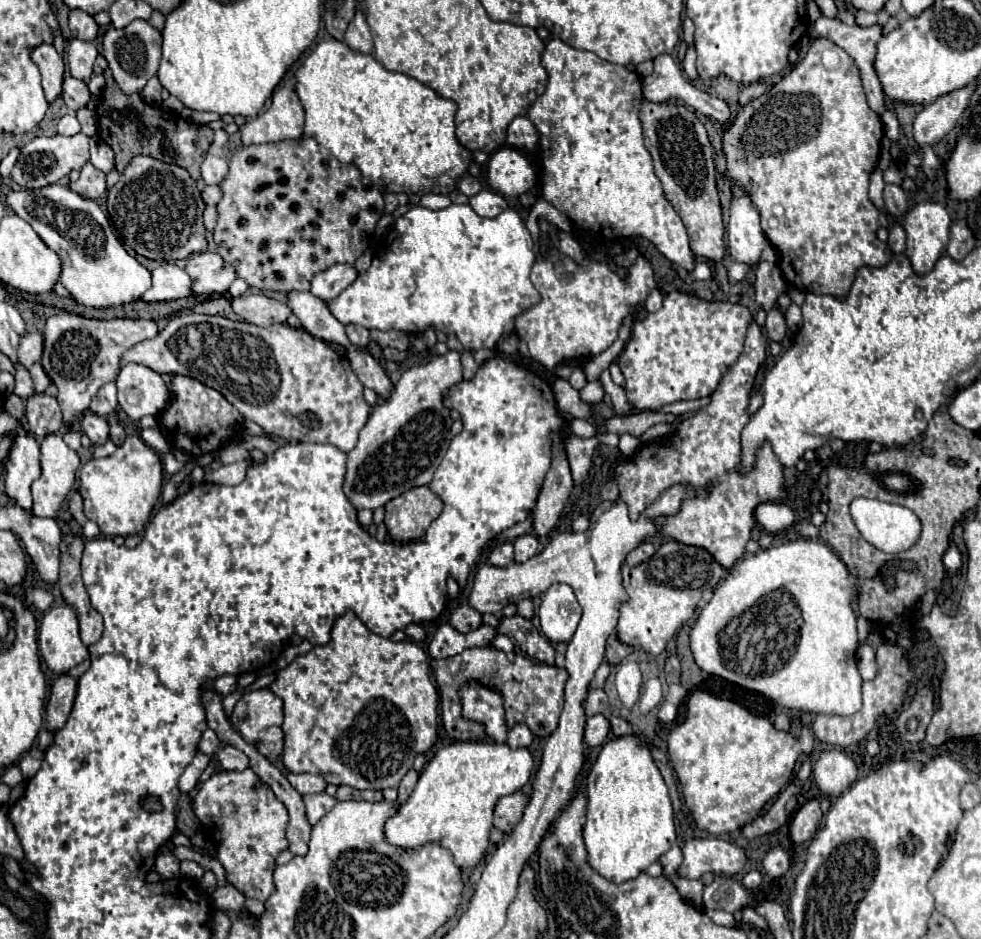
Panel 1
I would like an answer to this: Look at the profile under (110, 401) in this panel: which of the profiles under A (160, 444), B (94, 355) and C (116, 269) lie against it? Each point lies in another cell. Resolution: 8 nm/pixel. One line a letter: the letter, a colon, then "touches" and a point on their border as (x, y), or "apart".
A: apart
B: touches (98, 392)
C: apart

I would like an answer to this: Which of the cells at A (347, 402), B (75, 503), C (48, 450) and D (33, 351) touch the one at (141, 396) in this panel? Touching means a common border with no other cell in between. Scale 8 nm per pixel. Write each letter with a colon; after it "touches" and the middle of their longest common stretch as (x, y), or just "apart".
A: touches (143, 365)
B: apart
C: apart
D: apart

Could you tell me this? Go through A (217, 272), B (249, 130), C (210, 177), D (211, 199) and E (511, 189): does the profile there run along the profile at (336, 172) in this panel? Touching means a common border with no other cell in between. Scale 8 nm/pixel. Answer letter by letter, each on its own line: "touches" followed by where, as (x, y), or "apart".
A: touches (225, 263)
B: touches (271, 141)
C: touches (225, 175)
D: touches (221, 194)
E: apart

